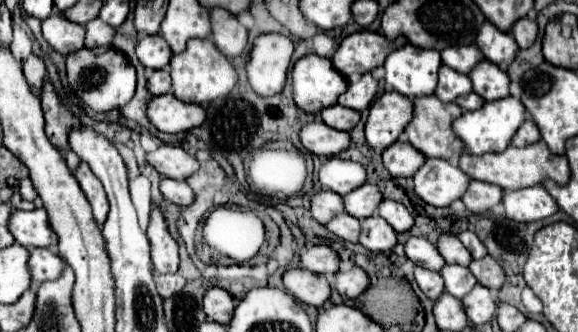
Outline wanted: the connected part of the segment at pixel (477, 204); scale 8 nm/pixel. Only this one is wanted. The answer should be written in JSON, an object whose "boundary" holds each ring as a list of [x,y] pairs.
{"boundary":[[[470,181],[468,191],[462,195],[462,201],[472,213],[482,213],[502,201],[502,189],[484,181]]]}

